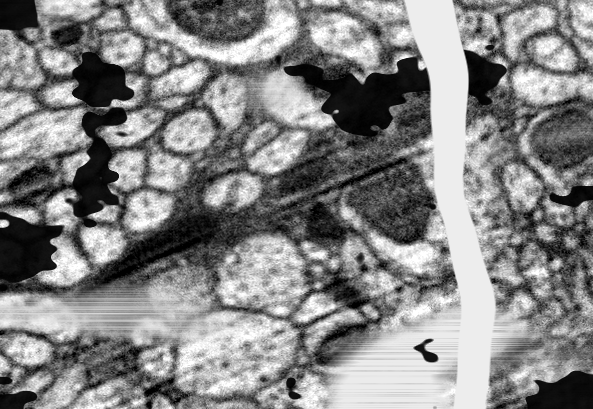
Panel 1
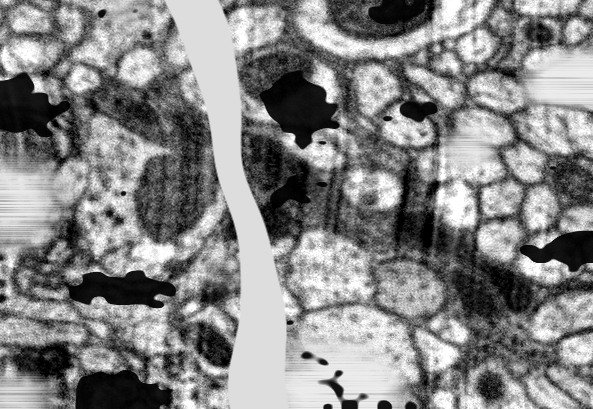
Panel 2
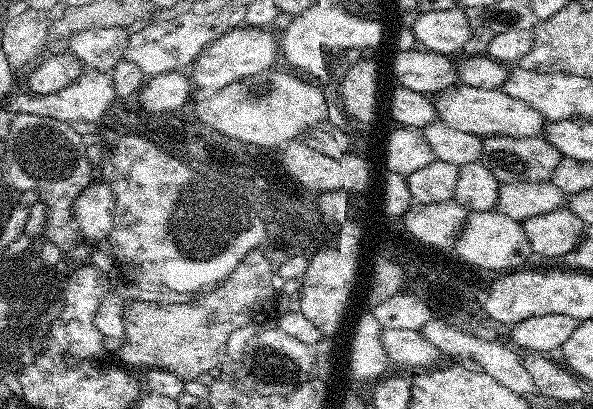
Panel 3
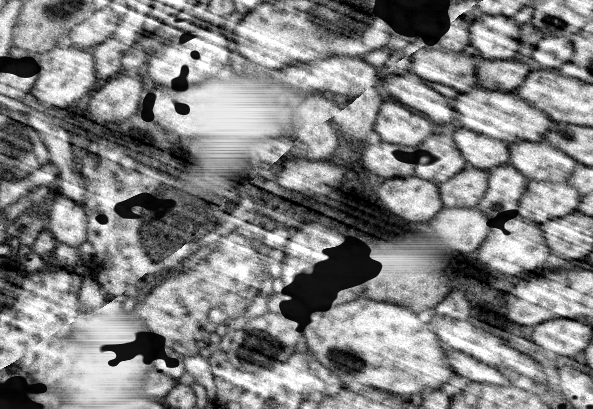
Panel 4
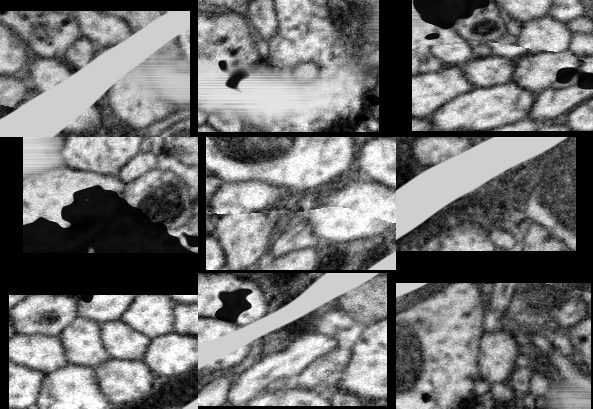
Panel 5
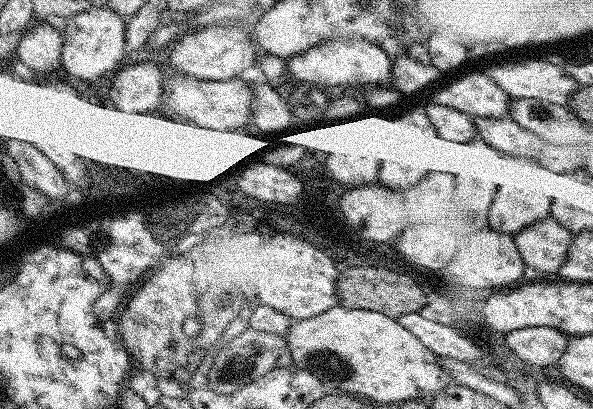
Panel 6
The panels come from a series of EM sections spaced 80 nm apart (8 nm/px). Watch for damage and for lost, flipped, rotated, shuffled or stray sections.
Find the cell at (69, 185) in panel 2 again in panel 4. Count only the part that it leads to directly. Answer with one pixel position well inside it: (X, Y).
(67, 222)

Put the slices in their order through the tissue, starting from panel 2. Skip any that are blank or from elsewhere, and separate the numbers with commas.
2, 1, 3, 5, 4, 6

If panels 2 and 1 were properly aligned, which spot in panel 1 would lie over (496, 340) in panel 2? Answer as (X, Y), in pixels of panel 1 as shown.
(111, 342)

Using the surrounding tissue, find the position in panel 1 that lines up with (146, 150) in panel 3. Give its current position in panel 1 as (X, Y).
(474, 132)

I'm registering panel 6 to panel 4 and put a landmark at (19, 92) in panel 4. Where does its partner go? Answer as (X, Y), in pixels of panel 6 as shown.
(44, 60)

